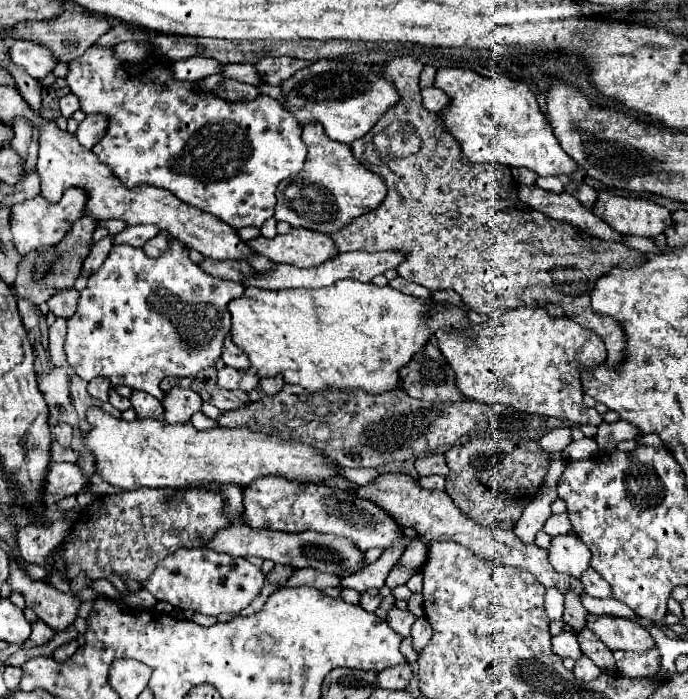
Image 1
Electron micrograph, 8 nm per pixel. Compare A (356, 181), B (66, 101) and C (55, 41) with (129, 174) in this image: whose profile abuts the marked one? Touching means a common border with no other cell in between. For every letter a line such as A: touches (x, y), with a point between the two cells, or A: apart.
A: touches (293, 174)
B: touches (77, 97)
C: touches (82, 53)

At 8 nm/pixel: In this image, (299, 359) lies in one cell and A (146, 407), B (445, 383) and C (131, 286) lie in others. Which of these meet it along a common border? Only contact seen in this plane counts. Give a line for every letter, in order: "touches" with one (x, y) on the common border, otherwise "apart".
A: apart
B: touches (409, 362)
C: touches (228, 309)

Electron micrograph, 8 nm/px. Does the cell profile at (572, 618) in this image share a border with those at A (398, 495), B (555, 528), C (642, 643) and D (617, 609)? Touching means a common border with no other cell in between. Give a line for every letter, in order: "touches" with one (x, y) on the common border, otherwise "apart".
A: touches (574, 591)
B: apart
C: touches (585, 620)
D: touches (583, 605)

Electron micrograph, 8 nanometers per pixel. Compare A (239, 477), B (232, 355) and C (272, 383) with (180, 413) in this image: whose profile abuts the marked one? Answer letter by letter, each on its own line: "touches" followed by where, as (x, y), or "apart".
A: touches (175, 423)
B: apart
C: apart

